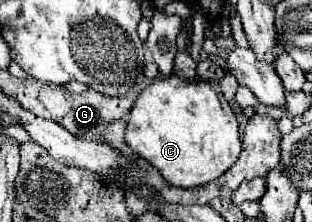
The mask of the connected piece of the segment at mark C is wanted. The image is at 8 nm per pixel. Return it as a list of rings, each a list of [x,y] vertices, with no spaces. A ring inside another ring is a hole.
[[[175,74],[169,78],[155,80],[137,96],[127,118],[125,142],[129,144],[133,154],[147,160],[161,172],[161,176],[169,184],[179,188],[195,188],[219,178],[225,170],[229,170],[229,166],[233,166],[233,162],[239,158],[241,152],[239,124],[229,102],[223,98],[219,84],[201,80],[189,82]]]

